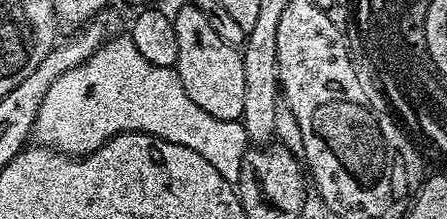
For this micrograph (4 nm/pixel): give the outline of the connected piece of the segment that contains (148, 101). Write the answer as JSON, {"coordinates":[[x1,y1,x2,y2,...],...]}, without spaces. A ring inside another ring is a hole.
{"coordinates":[[119,33,115,39,110,39,88,61,76,65,76,69,68,69,56,81,48,93,44,93,44,101,36,113,36,121,32,132,33,138,43,147,61,151,71,157,90,155,100,145,104,145,112,137,123,135,129,131,139,131,145,135,155,135,164,141,172,141,176,145,184,145,184,149,192,149,192,153,200,153,224,181,237,184,244,157,247,153,246,130,237,120,223,121,212,117,212,113,204,113,188,93,184,93,184,85,180,85,180,77,173,67,152,65,136,49,129,34]]}

